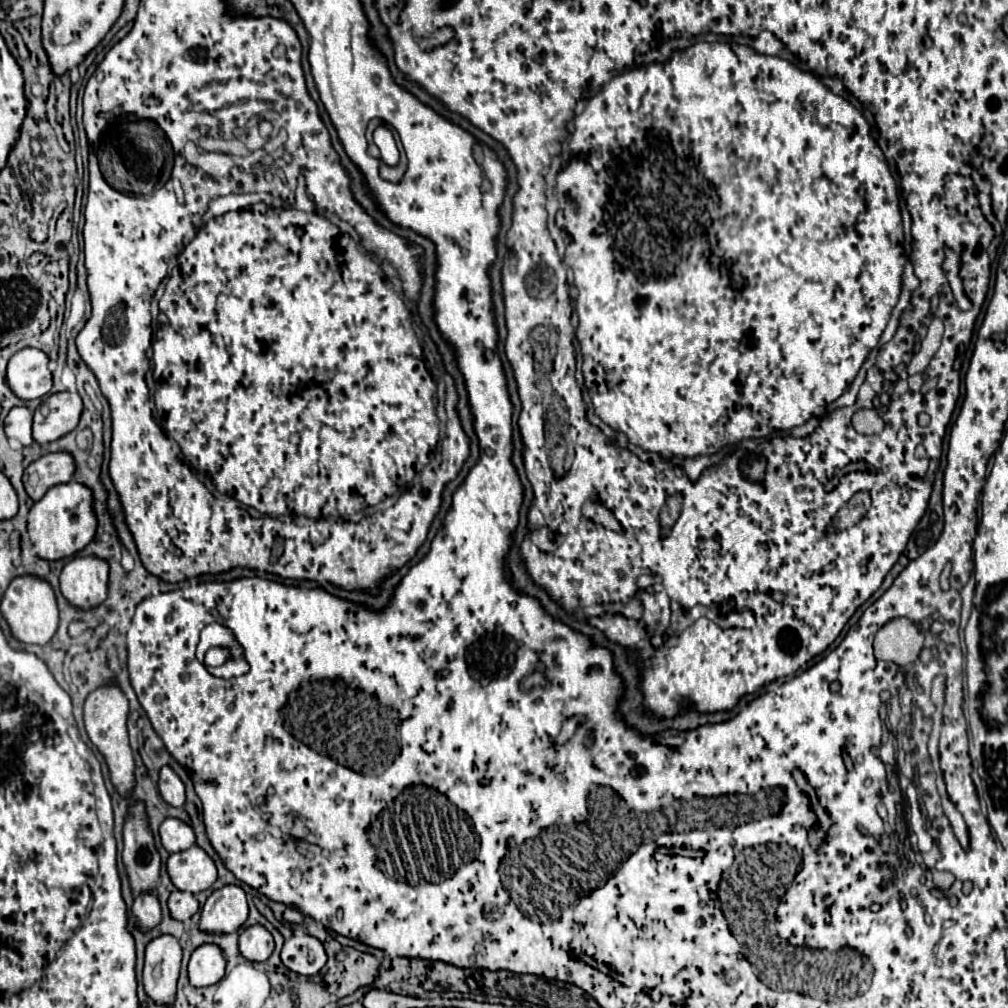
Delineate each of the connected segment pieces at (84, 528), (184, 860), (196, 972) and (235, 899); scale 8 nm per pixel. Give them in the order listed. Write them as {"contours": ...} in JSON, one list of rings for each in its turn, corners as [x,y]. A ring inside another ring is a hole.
{"contours":[[[[78,481],[54,485],[40,501],[34,503],[28,517],[28,531],[36,553],[42,559],[64,559],[82,551],[96,535],[98,519],[94,513],[94,493],[90,487]]],[[[194,845],[168,857],[168,875],[176,889],[200,893],[216,881],[216,865],[202,847]]],[[[204,943],[194,949],[188,961],[188,979],[194,987],[208,987],[218,983],[224,977],[226,959],[218,945]]],[[[238,885],[216,889],[202,907],[200,929],[208,933],[232,933],[248,919],[246,893]]]]}

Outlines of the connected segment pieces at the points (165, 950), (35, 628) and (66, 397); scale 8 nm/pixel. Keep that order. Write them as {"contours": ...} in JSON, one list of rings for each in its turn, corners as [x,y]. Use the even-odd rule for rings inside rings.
{"contours":[[[[160,935],[146,945],[144,991],[156,1003],[172,1003],[182,961],[182,947],[174,935]]],[[[22,575],[10,583],[2,599],[2,615],[6,615],[12,635],[18,641],[36,643],[36,645],[46,645],[54,637],[60,623],[58,601],[52,585],[46,579],[40,579],[34,575]]],[[[76,391],[52,393],[34,411],[34,441],[50,443],[76,429],[82,415],[82,399]]]]}

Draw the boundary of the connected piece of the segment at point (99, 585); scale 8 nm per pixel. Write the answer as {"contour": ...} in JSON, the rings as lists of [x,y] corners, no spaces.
{"contour":[[[94,555],[74,557],[60,573],[60,589],[74,607],[90,609],[106,599],[108,575],[108,561]]]}

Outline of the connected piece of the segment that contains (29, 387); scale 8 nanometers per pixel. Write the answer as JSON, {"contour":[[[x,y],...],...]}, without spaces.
{"contour":[[[26,347],[18,351],[6,371],[6,381],[10,389],[20,399],[38,399],[50,393],[52,389],[52,371],[48,369],[50,357],[40,351]]]}

